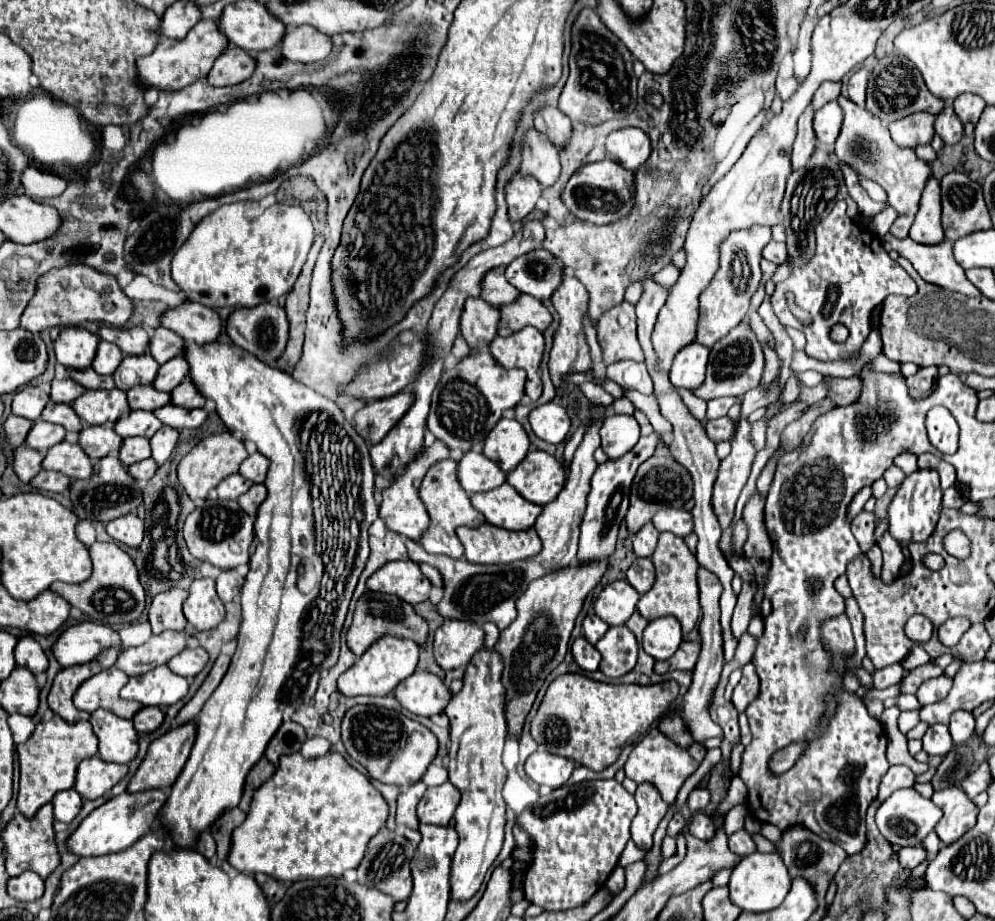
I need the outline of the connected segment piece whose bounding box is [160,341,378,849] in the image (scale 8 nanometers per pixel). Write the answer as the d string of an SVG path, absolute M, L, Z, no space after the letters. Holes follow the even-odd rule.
M216 341L202 347L188 343L184 357L190 363L194 385L206 399L216 403L216 413L228 431L240 435L244 441L252 439L258 451L270 461L268 477L264 481L268 497L260 505L254 525L258 545L250 557L250 573L242 587L242 625L238 647L228 673L198 715L196 743L160 813L160 821L168 829L174 845L180 849L192 849L204 829L210 829L212 823L228 809L238 807L246 775L264 755L268 741L278 731L284 709L306 703L316 693L320 673L338 661L340 631L354 587L368 559L368 527L378 517L378 507L374 501L374 467L370 465L368 447L356 433L354 425L344 419L336 403L298 383L288 373L258 361L236 345L222 345ZM314 411L326 411L332 415L356 445L360 467L356 473L358 481L354 485L360 491L364 515L352 571L348 581L342 585L342 593L338 593L344 597L338 597L338 603L328 597L324 605L314 603L320 595L320 583L310 593L302 593L296 587L300 557L310 557L316 567L322 567L314 549L312 487L300 453L300 431L304 419Z

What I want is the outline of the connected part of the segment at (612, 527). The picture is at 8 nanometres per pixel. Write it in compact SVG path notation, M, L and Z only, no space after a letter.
M652 433L648 437L640 437L640 441L634 445L630 453L620 457L618 461L606 461L602 463L594 477L592 477L592 487L586 499L586 513L580 525L580 543L578 543L578 563L590 563L590 561L600 561L600 559L610 559L616 547L616 537L618 537L618 527L622 519L626 517L628 511L628 497L630 497L630 485L636 475L636 469L640 463L644 463L648 457L654 455L658 443L662 441L660 433Z

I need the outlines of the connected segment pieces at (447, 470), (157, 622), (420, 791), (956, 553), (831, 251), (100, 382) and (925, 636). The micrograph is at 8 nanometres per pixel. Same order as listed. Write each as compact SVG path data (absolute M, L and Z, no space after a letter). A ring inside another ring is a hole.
M444 459L444 461L434 463L428 469L428 473L420 485L420 497L430 515L430 529L422 535L422 541L420 541L422 547L434 555L448 555L448 557L460 559L464 555L464 547L462 547L460 539L456 537L456 527L460 527L460 525L476 525L478 527L486 519L478 509L472 507L470 497L466 495L466 491L462 489L462 485L458 481L458 461Z
M170 589L164 593L158 593L152 599L150 605L150 625L152 625L152 633L158 635L166 629L184 629L186 627L186 617L182 615L182 603L188 597L188 591L184 589Z
M422 781L410 785L408 789L404 789L398 797L398 811L396 811L396 825L398 829L408 827L408 829L418 829L420 821L416 817L416 805L422 799L426 791L426 785Z
M954 529L944 537L944 549L948 555L958 559L965 559L970 554L970 546L967 544L967 537L960 529Z
M836 201L836 205L832 207L832 211L818 223L816 227L816 253L814 257L810 257L806 261L806 265L796 265L792 269L792 275L778 283L776 285L776 291L772 295L772 307L774 307L774 313L776 317L780 319L782 325L786 327L796 327L800 329L804 335L806 335L806 353L814 359L820 359L820 361L836 361L836 359L848 359L852 355L858 353L858 349L862 347L864 339L868 337L870 333L870 313L872 309L882 303L882 299L890 293L896 293L896 295L906 295L906 297L912 297L916 293L916 283L906 275L906 271L888 257L888 253L884 251L884 247L880 245L880 239L876 235L872 235L870 231L866 229L860 229L848 215L846 215L846 201ZM792 291L796 295L796 305L802 307L804 311L808 311L812 315L812 325L810 327L802 327L798 323L798 319L792 315L790 307L786 305L786 293ZM834 323L844 323L850 331L848 339L844 343L834 343L830 339L830 327Z
M86 369L86 373L72 373L72 379L84 385L86 389L114 389L114 379L112 375L98 375L94 369Z
M923 615L912 616L904 627L906 637L912 639L912 641L916 641L916 643L928 641L932 637L932 631L934 631L934 627L932 627L930 619L926 619Z

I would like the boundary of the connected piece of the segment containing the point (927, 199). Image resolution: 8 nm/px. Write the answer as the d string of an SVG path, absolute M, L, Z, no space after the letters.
M932 177L920 199L920 209L916 221L910 229L910 239L922 245L938 245L944 241L944 231L940 223L940 183Z

